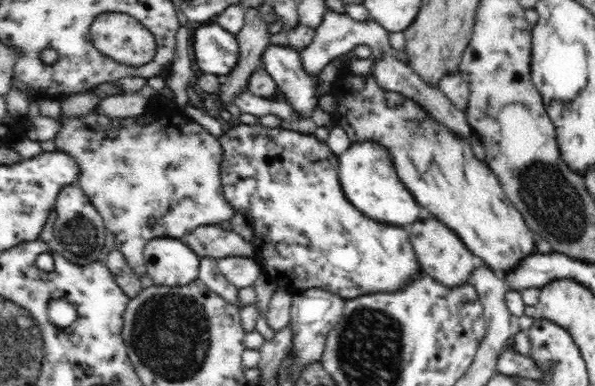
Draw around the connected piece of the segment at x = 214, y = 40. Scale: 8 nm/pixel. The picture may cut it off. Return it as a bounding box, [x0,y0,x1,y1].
[193,23,239,76]

